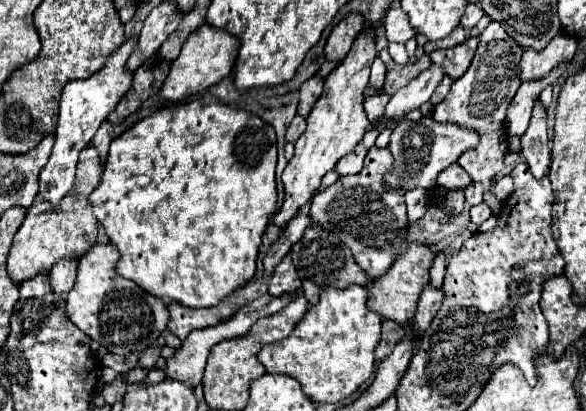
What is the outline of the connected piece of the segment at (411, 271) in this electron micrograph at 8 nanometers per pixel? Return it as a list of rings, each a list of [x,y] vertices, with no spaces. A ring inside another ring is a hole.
[[[411,244],[399,258],[393,262],[391,270],[383,274],[383,278],[377,278],[371,288],[369,288],[369,298],[367,298],[367,308],[377,312],[385,320],[393,320],[399,324],[407,324],[417,310],[417,300],[423,290],[423,286],[429,280],[429,266],[433,260],[433,250],[423,244]]]

